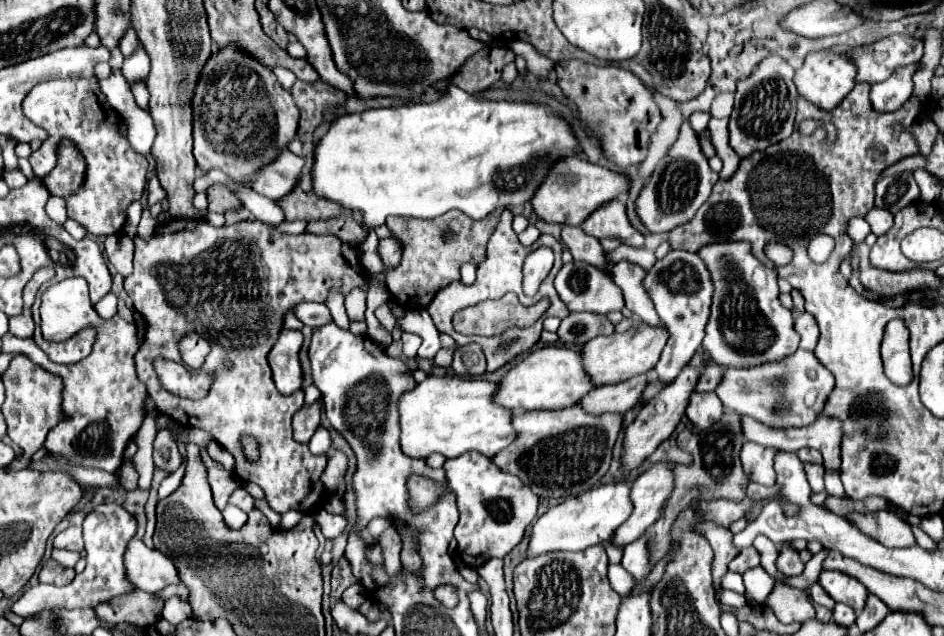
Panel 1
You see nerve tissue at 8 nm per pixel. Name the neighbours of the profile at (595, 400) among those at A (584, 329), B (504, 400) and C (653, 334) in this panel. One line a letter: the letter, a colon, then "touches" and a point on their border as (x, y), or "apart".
A: apart
B: touches (584, 394)
C: touches (619, 382)

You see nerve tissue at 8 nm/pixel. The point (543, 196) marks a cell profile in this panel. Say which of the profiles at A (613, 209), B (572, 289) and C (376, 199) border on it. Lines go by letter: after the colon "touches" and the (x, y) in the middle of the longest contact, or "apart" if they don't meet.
A: touches (597, 208)
B: apart
C: touches (547, 172)

